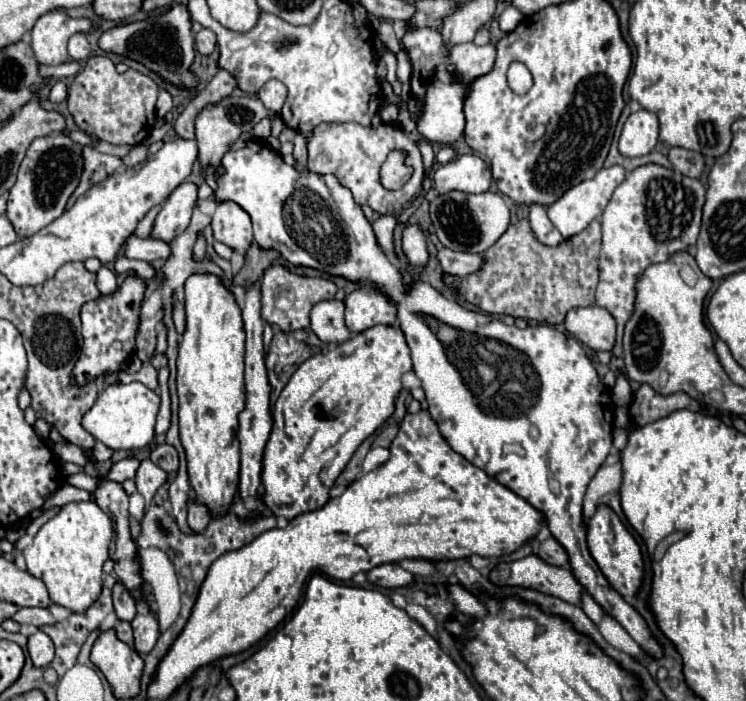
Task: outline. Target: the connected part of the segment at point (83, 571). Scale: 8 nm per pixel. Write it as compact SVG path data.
M93 500L71 502L61 506L61 510L39 528L31 546L23 550L23 558L29 574L45 582L55 604L71 612L83 612L101 592L103 564L109 558L111 536L111 520Z

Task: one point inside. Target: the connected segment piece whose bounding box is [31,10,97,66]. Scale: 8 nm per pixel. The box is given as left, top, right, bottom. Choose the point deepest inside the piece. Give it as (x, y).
(50, 35)

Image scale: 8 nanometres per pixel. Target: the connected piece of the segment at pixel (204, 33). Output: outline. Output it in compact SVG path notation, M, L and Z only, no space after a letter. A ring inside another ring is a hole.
M203 28L201 32L197 32L197 34L195 34L195 48L197 48L197 52L199 52L199 54L209 56L209 54L215 50L215 46L217 46L215 32L211 32L211 30Z

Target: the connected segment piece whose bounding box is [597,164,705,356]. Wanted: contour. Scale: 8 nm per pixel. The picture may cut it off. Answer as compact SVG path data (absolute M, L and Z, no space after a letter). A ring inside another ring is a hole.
M659 164L639 166L627 174L603 210L597 306L609 310L617 320L617 346L613 348L613 356L621 354L623 328L635 312L635 286L645 268L665 262L677 252L685 252L699 238L705 186L697 180L687 180L685 192L681 178L679 172Z

